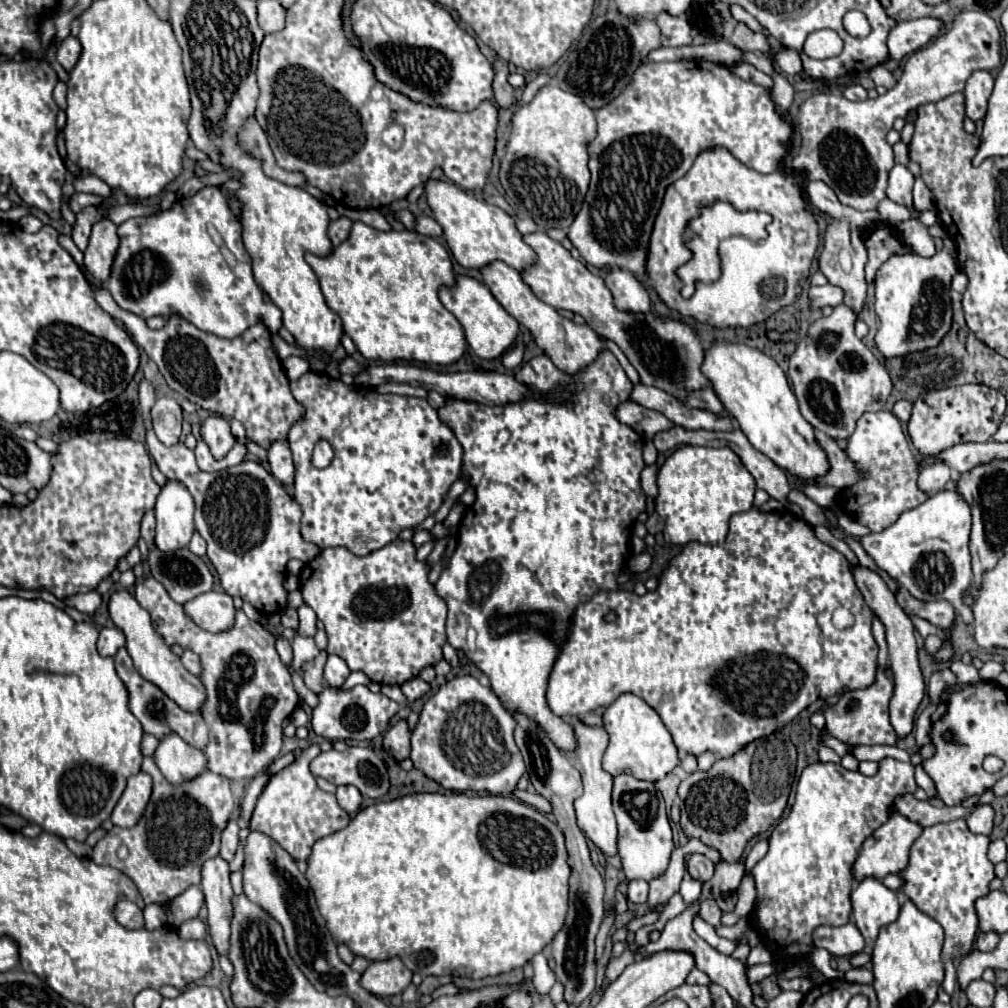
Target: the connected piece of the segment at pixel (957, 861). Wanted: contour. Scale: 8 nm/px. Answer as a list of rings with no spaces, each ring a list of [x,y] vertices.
[[[965,819],[927,827],[911,847],[909,867],[905,869],[905,895],[945,929],[943,953],[965,957],[971,951],[979,931],[975,901],[985,897],[989,887],[1003,887],[993,873],[993,863],[987,859],[987,847],[989,837],[971,833]]]

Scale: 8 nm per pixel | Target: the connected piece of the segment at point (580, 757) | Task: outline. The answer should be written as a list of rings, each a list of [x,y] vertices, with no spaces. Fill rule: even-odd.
[[[577,723],[575,727],[575,737],[577,737],[577,749],[571,755],[575,769],[581,773],[583,781],[583,795],[575,799],[575,811],[577,811],[577,821],[587,839],[595,843],[597,849],[605,855],[617,855],[617,825],[615,825],[615,815],[611,807],[611,789],[613,789],[613,777],[603,771],[601,759],[603,751],[607,747],[607,733],[603,727],[585,727],[583,723]]]

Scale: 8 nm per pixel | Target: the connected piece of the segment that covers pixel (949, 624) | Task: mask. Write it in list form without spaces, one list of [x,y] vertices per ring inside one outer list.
[[[903,587],[895,593],[895,597],[899,597],[899,605],[903,605],[903,609],[907,613],[923,617],[923,619],[927,619],[929,623],[933,623],[935,627],[939,627],[943,631],[953,629],[953,625],[955,625],[955,607],[949,601],[923,603],[923,601],[911,597],[907,593],[907,589],[903,589]]]

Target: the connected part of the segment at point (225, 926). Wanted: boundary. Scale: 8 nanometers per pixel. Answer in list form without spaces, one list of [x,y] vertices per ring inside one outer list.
[[[213,857],[211,861],[205,861],[201,875],[201,889],[205,893],[205,903],[209,911],[209,935],[217,955],[227,957],[233,917],[233,887],[229,883],[229,865],[221,857]]]

